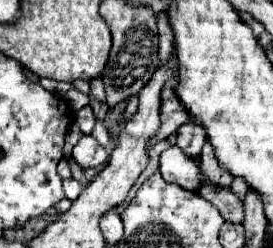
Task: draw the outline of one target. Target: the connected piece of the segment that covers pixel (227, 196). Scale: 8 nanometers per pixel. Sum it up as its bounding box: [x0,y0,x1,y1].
[197,176,243,224]

